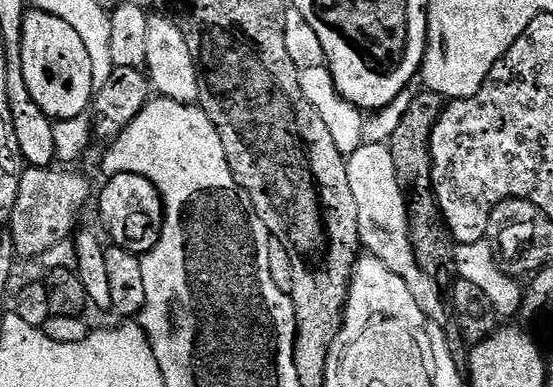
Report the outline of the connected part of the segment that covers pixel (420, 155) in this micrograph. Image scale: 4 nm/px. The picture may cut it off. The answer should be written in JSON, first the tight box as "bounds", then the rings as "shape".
{"bounds":[387,93,456,288],"shape":[[[420,93],[409,98],[407,112],[403,112],[403,120],[399,120],[399,128],[395,128],[387,145],[391,152],[391,160],[395,164],[395,176],[399,180],[399,188],[405,197],[405,207],[409,213],[409,239],[413,245],[415,260],[424,274],[431,276],[438,287],[445,288],[455,278],[456,245],[433,191],[431,132],[439,116],[444,112],[447,102],[439,94]]]}

